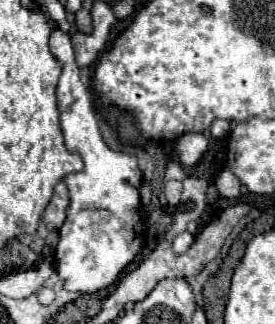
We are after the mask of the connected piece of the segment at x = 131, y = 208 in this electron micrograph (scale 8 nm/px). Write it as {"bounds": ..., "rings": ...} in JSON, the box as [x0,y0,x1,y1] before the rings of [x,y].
{"bounds":[50,27,142,293],"rings":[[[60,27],[50,33],[50,51],[62,63],[62,75],[56,87],[60,125],[68,151],[80,153],[84,169],[68,175],[66,187],[70,191],[70,207],[66,223],[60,227],[60,243],[56,247],[56,271],[66,291],[96,293],[112,285],[120,271],[140,253],[142,247],[142,219],[140,193],[142,173],[136,157],[112,151],[102,139],[98,119],[90,101],[88,87],[80,79],[80,67],[74,61],[70,35]]]}

